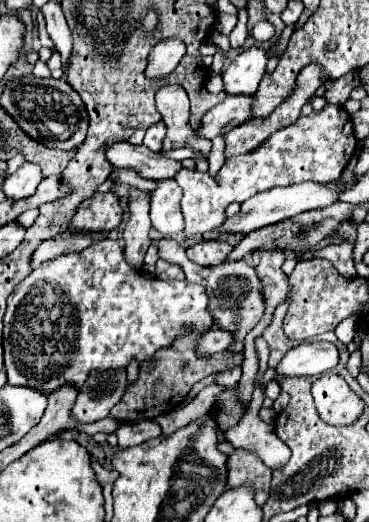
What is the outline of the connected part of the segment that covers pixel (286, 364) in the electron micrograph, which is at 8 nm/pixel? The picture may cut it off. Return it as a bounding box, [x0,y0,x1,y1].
[277,342,339,376]

